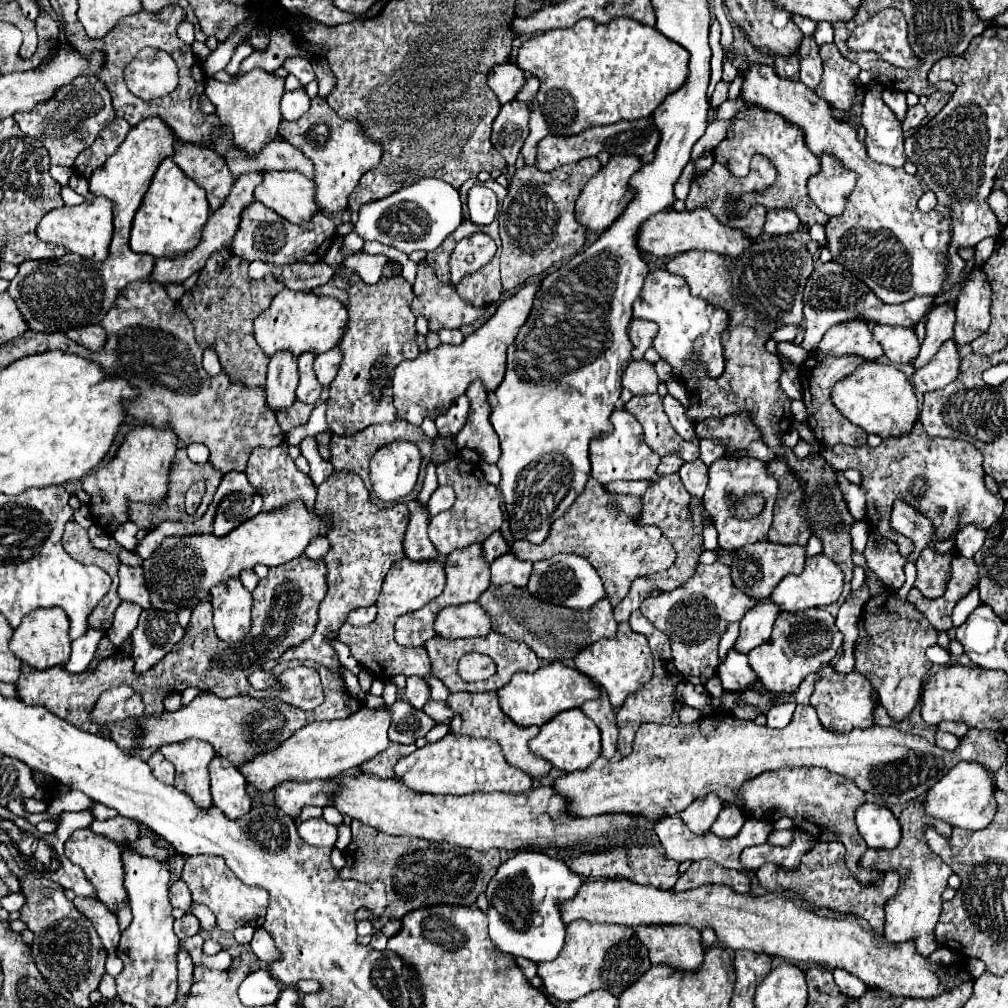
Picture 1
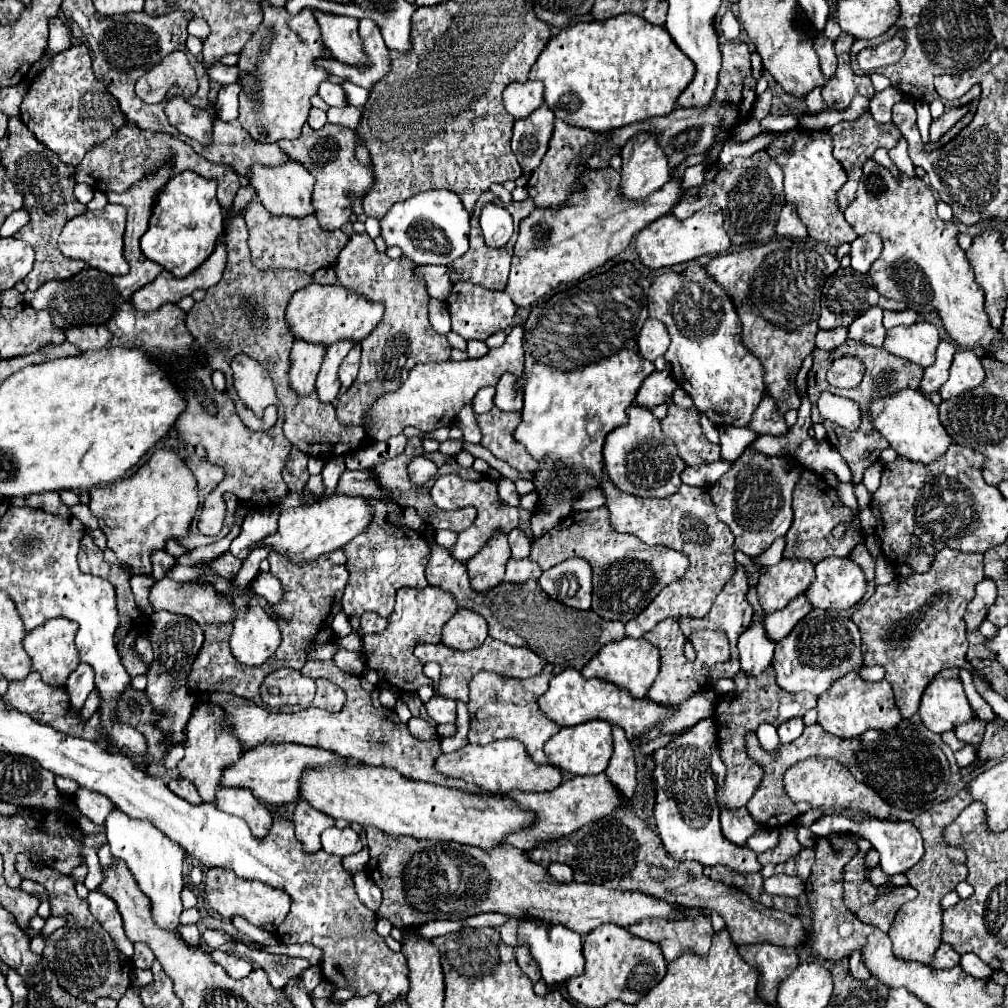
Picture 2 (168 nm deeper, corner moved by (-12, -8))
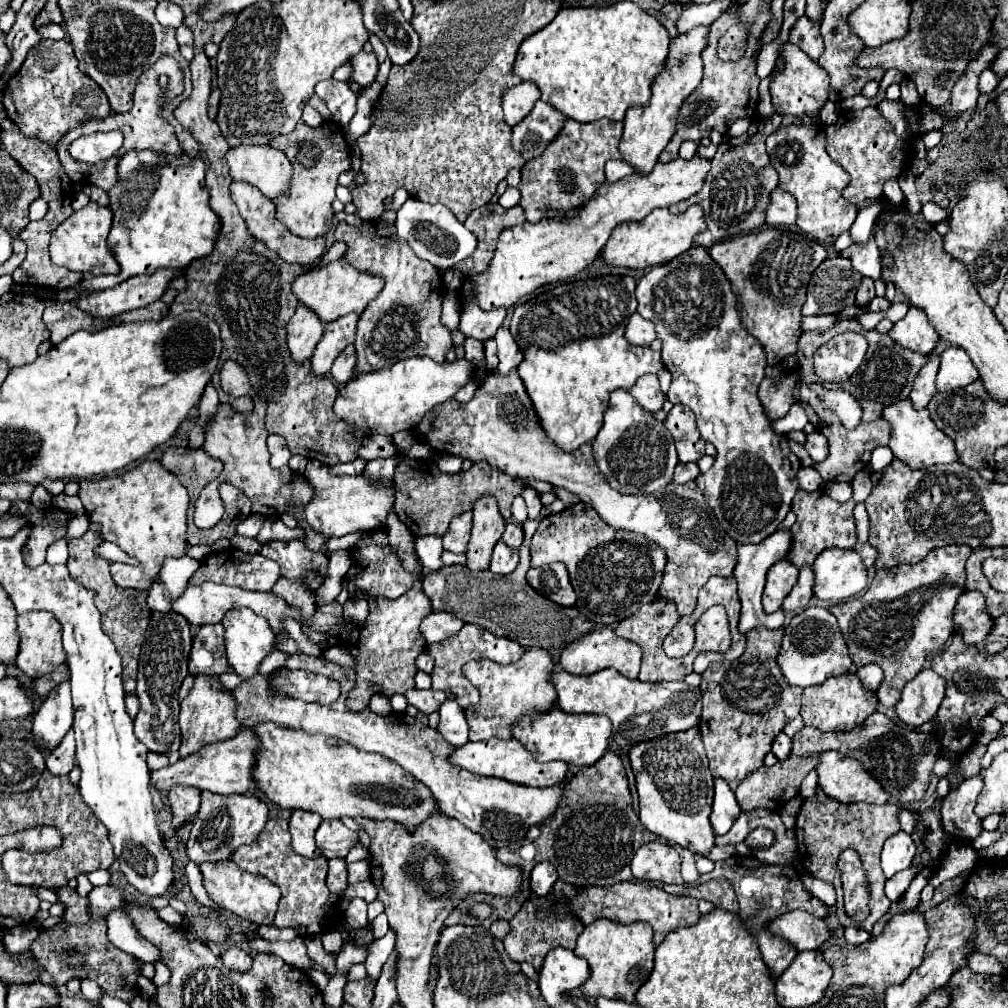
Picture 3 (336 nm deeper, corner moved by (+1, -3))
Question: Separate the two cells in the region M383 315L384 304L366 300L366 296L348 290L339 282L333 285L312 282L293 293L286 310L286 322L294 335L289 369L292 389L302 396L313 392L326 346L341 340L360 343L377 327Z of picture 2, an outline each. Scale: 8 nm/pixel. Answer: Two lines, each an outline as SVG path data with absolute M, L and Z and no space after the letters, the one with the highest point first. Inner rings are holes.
M312 282L293 293L286 310L286 322L294 340L329 346L341 340L360 343L377 327L383 315L384 304L366 300L366 296L348 290L339 282L333 285Z
M294 340L290 351L289 379L297 394L304 396L315 390L325 353L325 345Z

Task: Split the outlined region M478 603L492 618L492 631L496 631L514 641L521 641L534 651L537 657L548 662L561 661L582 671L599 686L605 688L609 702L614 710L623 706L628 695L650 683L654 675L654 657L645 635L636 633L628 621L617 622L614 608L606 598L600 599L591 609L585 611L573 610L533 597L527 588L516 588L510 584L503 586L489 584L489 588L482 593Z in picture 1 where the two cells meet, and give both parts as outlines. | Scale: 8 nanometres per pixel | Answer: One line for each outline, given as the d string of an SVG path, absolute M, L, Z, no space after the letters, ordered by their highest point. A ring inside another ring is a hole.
M489 584L478 603L492 618L492 631L496 631L514 641L521 641L534 651L537 657L548 662L561 661L571 664L572 659L584 647L615 636L618 622L614 608L606 598L600 599L591 609L573 610L533 597L527 588L516 588L510 584L503 586Z
M628 621L618 622L614 637L600 639L584 647L572 659L571 665L605 688L614 710L623 706L628 695L650 683L654 675L654 657L647 639L645 635L636 633Z

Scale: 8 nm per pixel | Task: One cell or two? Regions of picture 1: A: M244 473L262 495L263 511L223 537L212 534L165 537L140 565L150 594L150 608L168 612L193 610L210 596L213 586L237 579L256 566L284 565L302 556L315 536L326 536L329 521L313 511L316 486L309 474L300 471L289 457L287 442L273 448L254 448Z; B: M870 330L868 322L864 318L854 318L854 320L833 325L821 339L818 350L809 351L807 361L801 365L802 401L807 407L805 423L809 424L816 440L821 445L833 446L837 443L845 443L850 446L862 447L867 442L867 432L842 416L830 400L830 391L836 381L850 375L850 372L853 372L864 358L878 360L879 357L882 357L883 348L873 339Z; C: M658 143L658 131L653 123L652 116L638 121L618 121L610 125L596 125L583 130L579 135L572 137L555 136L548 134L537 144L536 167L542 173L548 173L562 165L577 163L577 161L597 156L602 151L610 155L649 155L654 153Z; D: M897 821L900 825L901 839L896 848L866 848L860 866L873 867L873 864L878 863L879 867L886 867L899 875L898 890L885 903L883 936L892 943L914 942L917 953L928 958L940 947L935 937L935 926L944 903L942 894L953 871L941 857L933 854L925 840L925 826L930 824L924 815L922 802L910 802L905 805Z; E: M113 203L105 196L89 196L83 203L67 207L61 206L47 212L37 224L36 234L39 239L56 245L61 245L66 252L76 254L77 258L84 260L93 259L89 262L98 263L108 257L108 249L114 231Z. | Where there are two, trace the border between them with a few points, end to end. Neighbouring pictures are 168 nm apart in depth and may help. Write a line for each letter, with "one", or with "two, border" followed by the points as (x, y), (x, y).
A: two, border (263, 510), (268, 511), (281, 508), (292, 500), (299, 500), (312, 511)
B: two, border (818, 350), (828, 354), (857, 354), (863, 358)
C: one
D: one
E: one

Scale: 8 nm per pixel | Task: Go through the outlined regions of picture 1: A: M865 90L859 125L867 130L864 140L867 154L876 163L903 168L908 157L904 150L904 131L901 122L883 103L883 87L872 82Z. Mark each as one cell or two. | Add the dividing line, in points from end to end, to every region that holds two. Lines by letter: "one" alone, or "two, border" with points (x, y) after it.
A: one

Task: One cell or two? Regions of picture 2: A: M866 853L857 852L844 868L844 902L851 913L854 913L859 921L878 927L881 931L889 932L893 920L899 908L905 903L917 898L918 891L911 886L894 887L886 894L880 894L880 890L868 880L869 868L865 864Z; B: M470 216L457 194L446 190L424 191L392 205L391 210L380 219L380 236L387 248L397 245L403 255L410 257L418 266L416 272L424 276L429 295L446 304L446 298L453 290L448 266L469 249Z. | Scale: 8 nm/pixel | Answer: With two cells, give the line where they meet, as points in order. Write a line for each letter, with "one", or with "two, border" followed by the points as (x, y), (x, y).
A: one
B: two, border (418, 266), (429, 263), (445, 264), (447, 266)

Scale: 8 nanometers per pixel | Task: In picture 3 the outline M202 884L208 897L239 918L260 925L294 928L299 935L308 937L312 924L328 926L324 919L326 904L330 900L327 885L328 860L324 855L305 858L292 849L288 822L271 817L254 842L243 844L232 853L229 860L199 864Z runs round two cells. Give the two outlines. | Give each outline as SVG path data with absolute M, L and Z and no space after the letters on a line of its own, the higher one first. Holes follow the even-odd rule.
M271 817L266 822L264 830L254 842L243 844L232 853L231 863L245 872L266 877L273 884L277 884L281 891L281 900L277 908L277 915L273 920L273 926L278 928L294 928L299 930L299 935L308 937L312 924L328 926L324 919L326 904L330 900L330 889L327 885L329 870L328 860L324 855L313 858L305 858L296 854L292 849L291 835L288 822L280 817Z
M231 859L219 862L204 862L199 864L202 873L202 884L208 897L215 904L218 904L225 913L225 910L235 914L234 918L239 918L260 925L273 925L277 908L281 900L281 891L277 884L273 884L266 877L258 876L250 872L245 872L237 868L236 864L231 863Z

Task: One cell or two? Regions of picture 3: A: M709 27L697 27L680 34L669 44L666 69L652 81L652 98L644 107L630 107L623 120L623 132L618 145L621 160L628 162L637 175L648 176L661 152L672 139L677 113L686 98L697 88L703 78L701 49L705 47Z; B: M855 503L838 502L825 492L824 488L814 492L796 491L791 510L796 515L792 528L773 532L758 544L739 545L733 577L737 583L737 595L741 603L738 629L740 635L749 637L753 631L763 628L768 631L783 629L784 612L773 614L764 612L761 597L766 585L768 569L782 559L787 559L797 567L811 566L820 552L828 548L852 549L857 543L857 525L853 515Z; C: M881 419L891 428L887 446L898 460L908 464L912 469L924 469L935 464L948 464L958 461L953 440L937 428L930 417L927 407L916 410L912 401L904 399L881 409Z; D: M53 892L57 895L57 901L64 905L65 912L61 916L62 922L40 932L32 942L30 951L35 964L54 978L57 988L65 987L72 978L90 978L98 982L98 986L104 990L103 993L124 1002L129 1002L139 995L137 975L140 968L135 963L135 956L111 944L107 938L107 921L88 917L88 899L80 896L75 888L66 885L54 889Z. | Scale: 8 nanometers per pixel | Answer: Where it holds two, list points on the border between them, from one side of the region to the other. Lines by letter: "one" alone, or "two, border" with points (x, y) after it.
A: one
B: two, border (789, 530), (790, 543), (786, 552), (787, 558)
C: one
D: one

